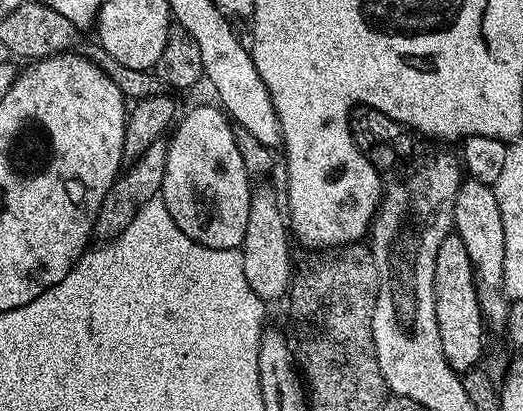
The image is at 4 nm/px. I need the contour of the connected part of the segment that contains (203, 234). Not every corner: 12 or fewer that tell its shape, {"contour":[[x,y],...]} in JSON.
{"contour":[[198,105],[173,130],[161,199],[196,243],[238,249],[252,176],[233,124]]}

